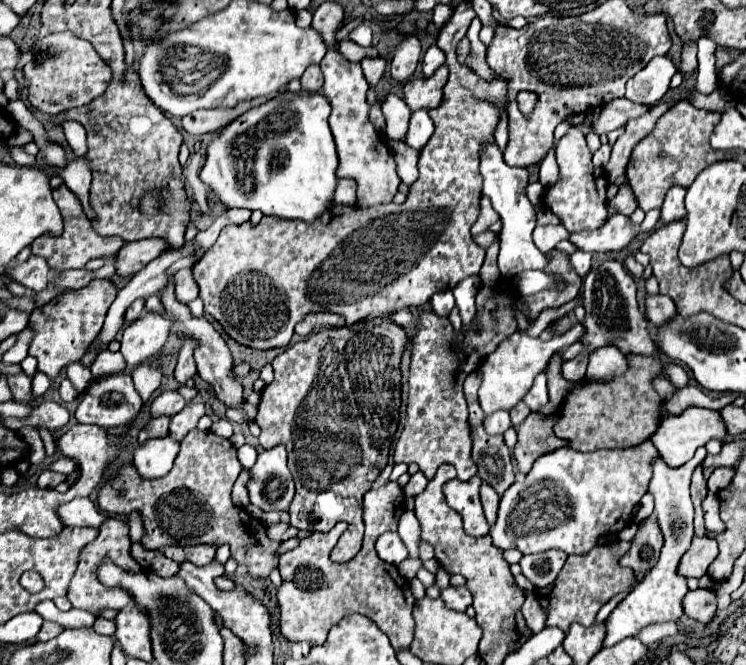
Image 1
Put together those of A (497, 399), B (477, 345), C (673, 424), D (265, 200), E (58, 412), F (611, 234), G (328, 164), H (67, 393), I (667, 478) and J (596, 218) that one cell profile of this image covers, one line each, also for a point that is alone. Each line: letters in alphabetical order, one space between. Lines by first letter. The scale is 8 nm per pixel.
A
B
C
D G
E
F
H
I
J

